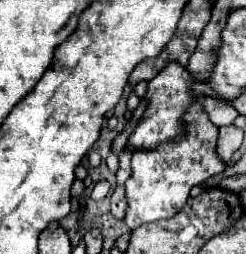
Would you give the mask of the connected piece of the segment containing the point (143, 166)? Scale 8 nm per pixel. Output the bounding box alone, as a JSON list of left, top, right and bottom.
[125,106,225,230]

